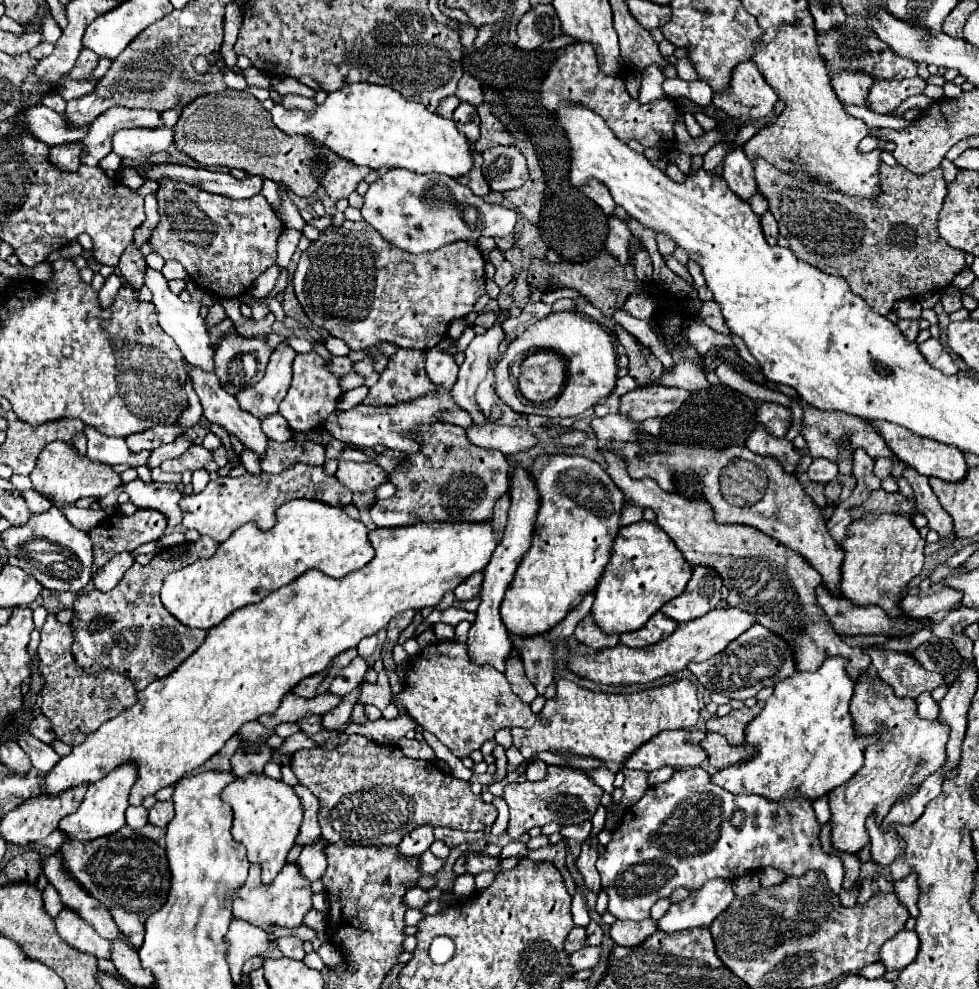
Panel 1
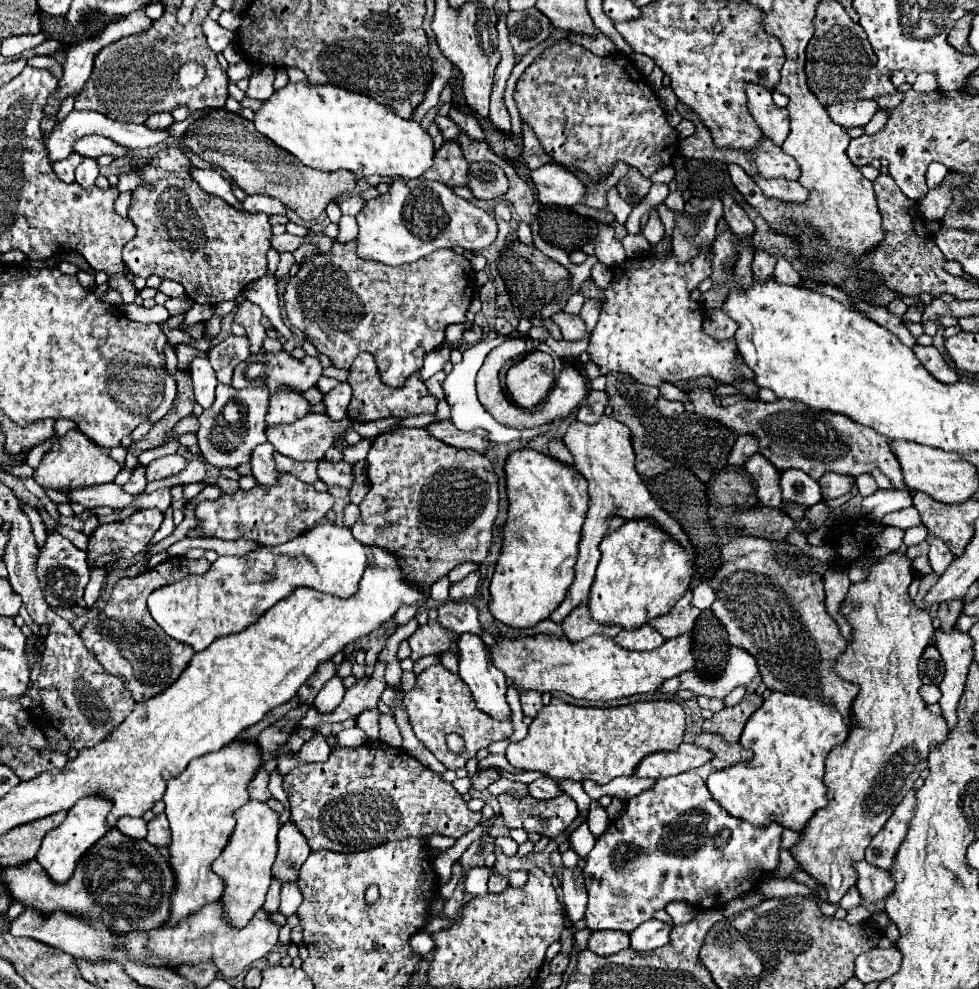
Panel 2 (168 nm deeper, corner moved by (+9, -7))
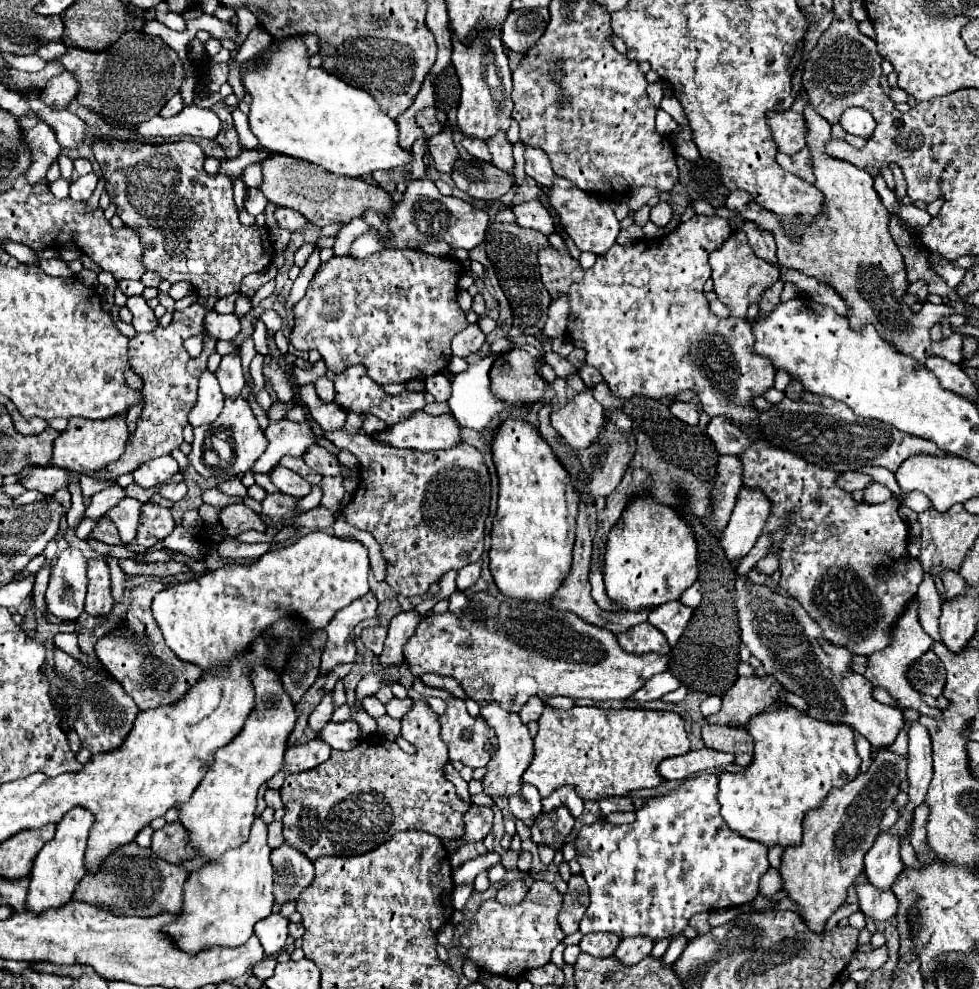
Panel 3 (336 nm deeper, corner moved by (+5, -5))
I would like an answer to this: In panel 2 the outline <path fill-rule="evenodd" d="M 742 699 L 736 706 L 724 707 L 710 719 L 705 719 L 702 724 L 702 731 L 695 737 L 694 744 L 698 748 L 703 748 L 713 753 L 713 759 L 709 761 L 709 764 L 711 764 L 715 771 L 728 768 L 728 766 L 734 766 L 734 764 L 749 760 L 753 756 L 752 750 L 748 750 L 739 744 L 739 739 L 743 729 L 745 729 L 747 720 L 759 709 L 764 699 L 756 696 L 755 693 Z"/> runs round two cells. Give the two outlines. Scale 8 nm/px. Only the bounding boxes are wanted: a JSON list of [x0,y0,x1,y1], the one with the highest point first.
[[702,693,764,744],[694,731,753,771]]

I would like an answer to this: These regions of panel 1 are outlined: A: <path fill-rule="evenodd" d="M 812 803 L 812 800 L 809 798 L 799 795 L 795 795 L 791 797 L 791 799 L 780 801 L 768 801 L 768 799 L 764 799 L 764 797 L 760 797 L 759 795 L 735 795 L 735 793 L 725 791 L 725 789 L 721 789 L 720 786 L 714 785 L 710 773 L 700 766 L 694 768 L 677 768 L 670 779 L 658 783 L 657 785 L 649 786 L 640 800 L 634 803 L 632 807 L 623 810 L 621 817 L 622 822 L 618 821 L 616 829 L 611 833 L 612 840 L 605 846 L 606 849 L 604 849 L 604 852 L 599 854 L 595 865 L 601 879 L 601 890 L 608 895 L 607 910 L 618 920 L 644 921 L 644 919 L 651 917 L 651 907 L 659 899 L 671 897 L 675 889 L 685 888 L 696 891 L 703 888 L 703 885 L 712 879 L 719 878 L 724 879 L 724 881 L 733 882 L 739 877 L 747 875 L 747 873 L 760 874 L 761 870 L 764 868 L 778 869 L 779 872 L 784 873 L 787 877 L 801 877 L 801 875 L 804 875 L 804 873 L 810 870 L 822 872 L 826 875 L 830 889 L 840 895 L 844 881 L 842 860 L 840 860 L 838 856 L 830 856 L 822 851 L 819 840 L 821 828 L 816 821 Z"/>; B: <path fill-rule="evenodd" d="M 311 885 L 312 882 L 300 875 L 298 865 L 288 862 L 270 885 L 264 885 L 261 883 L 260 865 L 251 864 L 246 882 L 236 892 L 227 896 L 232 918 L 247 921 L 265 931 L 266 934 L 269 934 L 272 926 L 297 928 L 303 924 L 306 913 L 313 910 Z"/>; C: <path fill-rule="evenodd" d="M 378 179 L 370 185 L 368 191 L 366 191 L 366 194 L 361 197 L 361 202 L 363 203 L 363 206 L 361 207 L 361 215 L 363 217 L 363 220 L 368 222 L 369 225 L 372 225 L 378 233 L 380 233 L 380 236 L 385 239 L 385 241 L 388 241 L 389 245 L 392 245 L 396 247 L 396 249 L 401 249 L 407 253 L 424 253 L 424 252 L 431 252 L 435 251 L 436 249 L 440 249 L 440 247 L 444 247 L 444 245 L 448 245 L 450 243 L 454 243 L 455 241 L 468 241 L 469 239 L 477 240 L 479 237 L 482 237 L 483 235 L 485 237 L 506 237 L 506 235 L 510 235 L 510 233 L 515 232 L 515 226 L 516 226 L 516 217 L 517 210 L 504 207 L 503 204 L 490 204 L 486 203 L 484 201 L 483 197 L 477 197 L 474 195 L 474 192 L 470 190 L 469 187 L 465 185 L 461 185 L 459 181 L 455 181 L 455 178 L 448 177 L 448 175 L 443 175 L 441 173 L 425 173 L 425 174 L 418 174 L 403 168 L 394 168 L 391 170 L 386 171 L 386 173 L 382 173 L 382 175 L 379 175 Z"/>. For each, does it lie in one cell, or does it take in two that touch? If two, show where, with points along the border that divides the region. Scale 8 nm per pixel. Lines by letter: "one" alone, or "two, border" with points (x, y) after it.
A: one
B: one
C: one

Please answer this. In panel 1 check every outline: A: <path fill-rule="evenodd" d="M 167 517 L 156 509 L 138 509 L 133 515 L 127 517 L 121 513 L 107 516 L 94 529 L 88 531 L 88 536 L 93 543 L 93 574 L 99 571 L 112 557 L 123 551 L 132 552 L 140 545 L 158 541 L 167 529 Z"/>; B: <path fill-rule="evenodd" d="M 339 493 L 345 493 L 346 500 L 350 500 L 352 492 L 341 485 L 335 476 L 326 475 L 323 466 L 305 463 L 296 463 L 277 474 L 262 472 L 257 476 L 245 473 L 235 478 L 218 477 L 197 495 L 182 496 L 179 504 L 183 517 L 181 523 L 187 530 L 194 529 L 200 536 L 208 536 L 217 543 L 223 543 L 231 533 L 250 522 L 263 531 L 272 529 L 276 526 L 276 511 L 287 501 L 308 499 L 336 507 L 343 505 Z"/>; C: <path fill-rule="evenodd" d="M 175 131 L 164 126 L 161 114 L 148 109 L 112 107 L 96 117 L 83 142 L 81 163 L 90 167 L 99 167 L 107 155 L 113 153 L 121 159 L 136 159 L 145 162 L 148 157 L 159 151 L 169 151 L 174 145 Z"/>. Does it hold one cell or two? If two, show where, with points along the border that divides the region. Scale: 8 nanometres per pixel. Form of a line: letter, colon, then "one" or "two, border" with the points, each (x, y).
A: one
B: one
C: two, border (163, 126), (157, 128), (120, 128), (111, 137), (112, 152)

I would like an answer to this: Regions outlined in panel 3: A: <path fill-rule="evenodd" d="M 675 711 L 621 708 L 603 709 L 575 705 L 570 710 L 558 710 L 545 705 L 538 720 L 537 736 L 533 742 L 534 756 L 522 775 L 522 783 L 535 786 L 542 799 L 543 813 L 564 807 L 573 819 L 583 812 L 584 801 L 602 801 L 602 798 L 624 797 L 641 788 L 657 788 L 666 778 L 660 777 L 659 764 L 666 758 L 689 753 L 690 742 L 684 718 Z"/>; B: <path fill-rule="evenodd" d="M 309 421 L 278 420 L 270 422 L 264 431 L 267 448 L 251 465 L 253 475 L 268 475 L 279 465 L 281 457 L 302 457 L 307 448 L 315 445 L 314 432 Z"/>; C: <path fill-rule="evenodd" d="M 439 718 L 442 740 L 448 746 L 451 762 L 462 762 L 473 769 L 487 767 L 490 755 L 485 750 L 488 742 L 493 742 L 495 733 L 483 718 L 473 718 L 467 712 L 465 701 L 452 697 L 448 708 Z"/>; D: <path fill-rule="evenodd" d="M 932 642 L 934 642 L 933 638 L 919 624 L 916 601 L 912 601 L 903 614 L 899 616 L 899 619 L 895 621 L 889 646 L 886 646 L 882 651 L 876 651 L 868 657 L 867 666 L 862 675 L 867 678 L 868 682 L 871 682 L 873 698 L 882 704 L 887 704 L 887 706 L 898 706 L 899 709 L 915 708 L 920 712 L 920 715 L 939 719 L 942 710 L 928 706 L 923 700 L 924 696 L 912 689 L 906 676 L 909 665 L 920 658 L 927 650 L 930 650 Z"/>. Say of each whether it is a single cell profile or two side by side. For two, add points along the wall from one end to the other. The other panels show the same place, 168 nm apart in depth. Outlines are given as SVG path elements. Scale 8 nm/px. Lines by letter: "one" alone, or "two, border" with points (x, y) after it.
A: two, border (541, 798), (547, 797), (557, 788), (571, 787), (583, 801)
B: one
C: one
D: two, border (872, 687), (876, 685), (884, 688), (897, 701), (897, 705)

